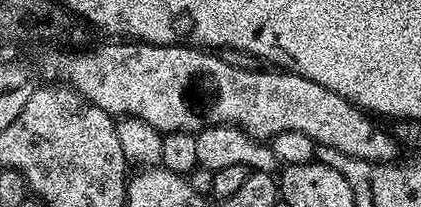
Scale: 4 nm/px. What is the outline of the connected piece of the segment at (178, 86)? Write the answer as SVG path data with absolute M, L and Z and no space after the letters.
M113 43L101 45L98 49L86 48L84 51L61 51L57 57L58 82L70 85L103 111L114 115L138 117L163 135L180 129L200 131L208 125L236 125L251 137L266 139L277 137L280 133L302 133L317 141L318 146L327 145L343 151L360 161L389 163L399 153L399 146L392 132L376 129L374 118L364 109L352 105L347 99L311 83L288 71L269 71L261 69L239 70L224 62L216 52L206 51L192 45L147 45L144 43Z

